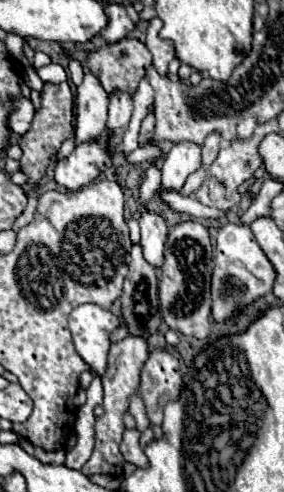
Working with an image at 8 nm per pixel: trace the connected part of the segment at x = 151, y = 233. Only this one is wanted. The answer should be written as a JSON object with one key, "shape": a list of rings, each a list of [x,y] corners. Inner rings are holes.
{"shape":[[[143,212],[141,220],[141,250],[145,260],[159,272],[163,268],[163,248],[165,248],[165,240],[167,240],[167,226],[165,220],[159,214],[149,214]]]}

